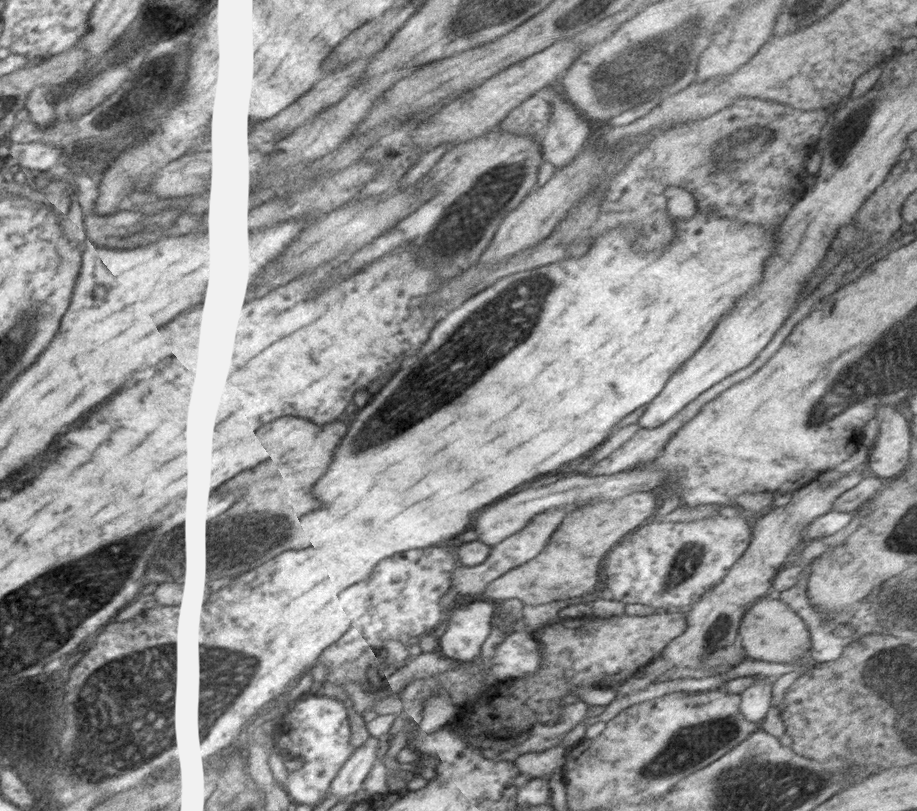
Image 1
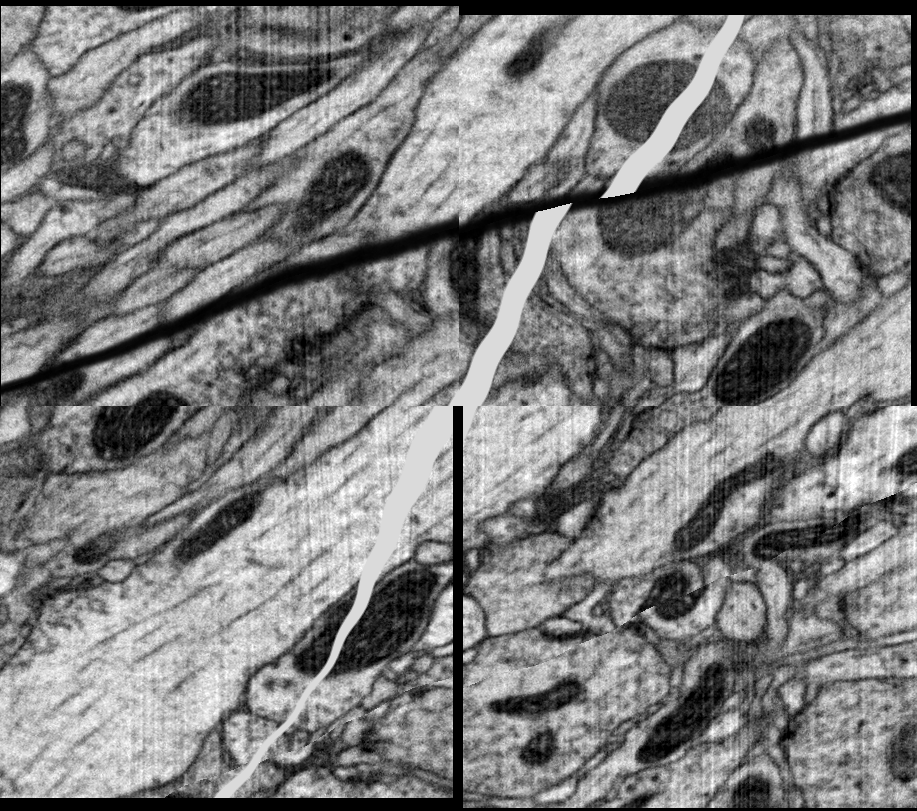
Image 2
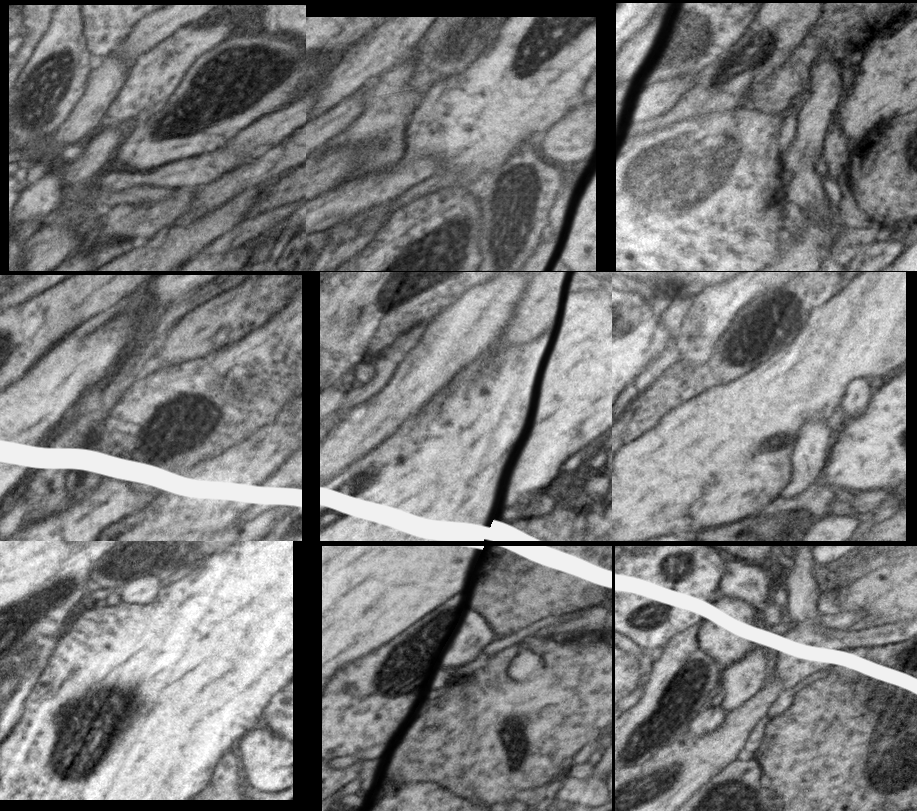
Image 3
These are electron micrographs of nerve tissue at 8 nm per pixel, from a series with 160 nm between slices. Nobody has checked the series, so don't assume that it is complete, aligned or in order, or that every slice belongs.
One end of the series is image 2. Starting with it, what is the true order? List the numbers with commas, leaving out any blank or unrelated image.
2, 3, 1

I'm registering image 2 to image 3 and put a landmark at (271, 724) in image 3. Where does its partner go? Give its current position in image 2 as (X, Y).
(252, 697)

